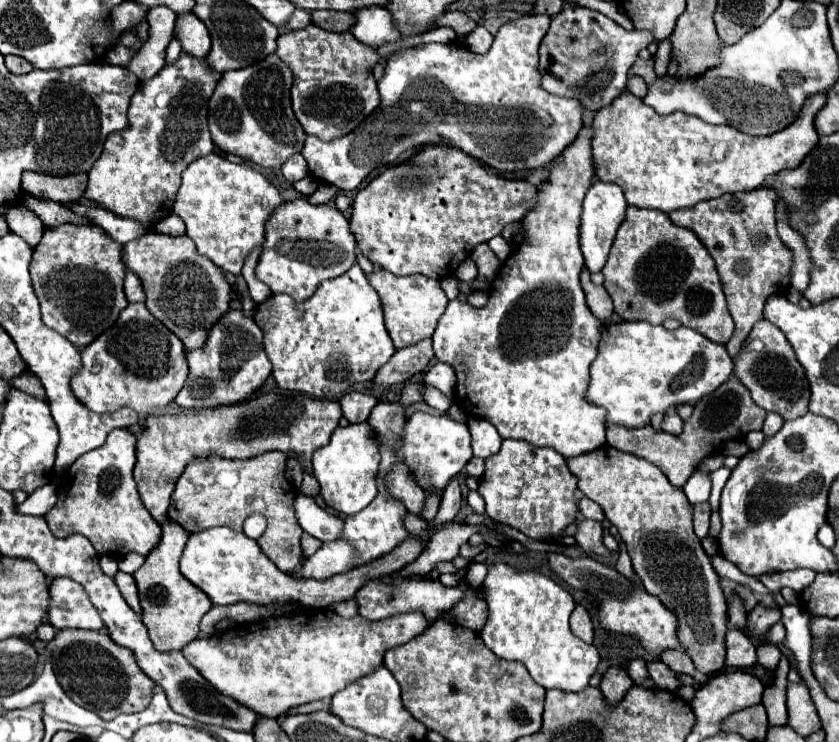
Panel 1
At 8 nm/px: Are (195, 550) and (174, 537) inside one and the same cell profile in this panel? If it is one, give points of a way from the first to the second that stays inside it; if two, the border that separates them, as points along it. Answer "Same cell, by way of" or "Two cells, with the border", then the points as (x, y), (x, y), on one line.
Two cells, with the border (189, 534), (184, 552), (179, 560), (180, 571), (192, 585), (206, 593), (213, 605)

